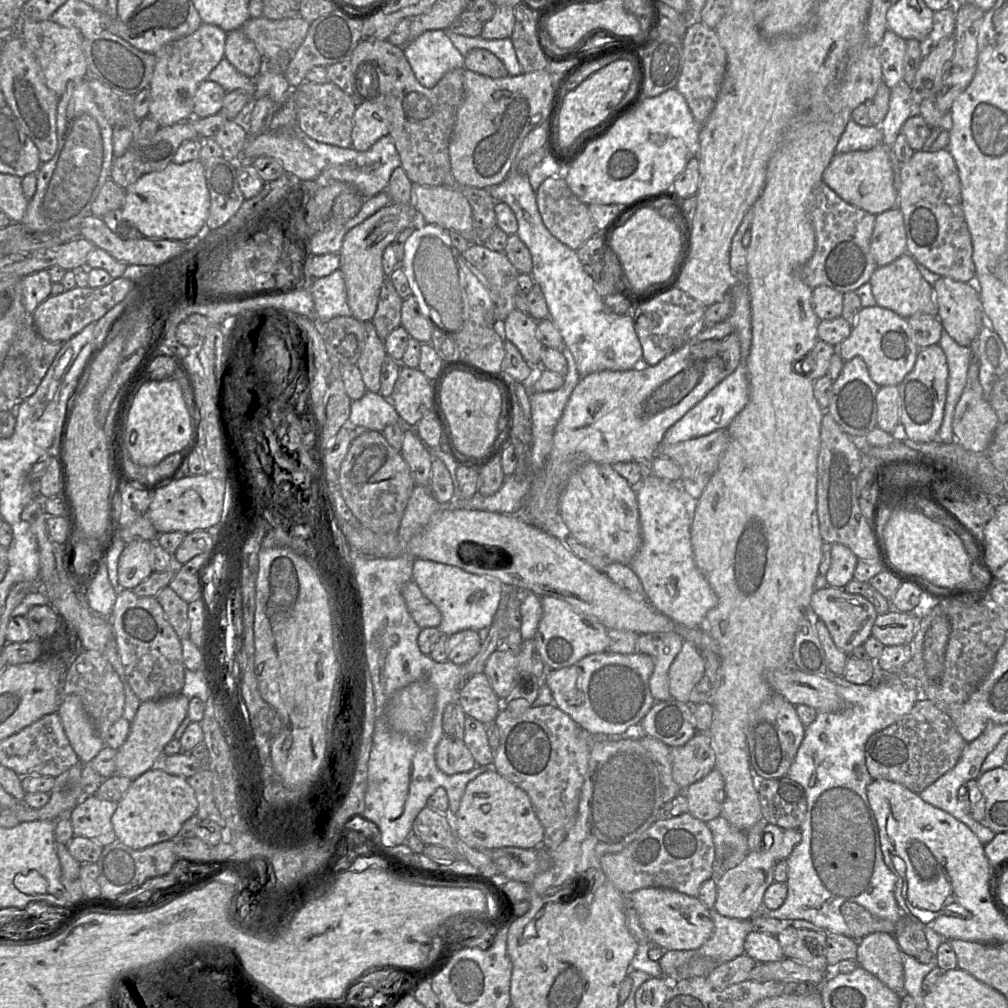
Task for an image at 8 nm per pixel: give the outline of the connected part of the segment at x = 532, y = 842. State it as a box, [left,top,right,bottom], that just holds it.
[452,767,544,850]

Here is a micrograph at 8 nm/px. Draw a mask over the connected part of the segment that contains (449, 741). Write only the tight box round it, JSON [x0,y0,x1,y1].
[435,734,476,775]

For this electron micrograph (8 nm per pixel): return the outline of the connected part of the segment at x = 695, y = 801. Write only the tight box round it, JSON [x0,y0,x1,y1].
[683,768,724,823]

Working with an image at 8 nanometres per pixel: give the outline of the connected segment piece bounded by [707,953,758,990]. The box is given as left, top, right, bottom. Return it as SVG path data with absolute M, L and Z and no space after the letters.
M744 953L715 968L707 978L713 988L723 990L733 984L748 980L751 970L757 963Z

